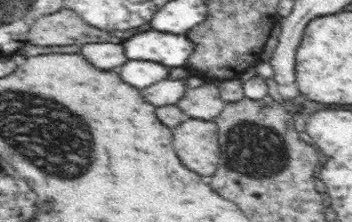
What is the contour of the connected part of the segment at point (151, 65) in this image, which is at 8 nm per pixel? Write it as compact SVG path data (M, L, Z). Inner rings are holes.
M128 59L123 66L119 66L116 70L119 70L119 74L121 74L119 77L135 88L151 86L157 80L167 79L167 76L169 76L168 66L151 61Z

